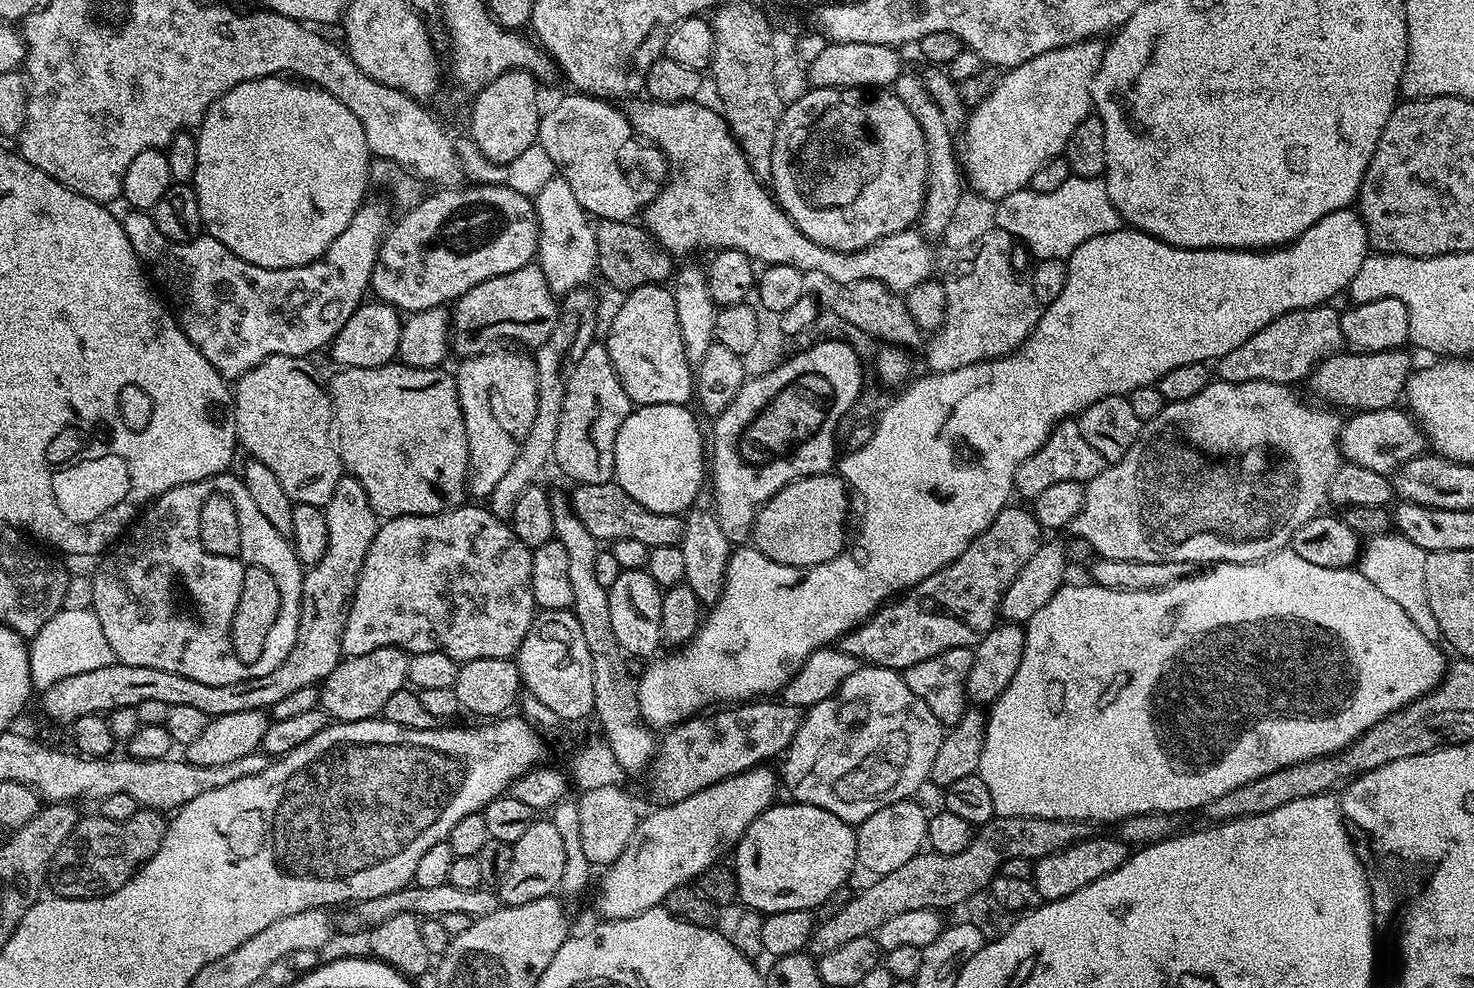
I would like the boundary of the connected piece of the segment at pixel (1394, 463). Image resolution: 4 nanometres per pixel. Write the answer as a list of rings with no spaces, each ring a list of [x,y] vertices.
[[[1400,406],[1349,415],[1340,430],[1341,457],[1347,463],[1366,466],[1366,470],[1378,470],[1386,477],[1395,474],[1407,460],[1421,455],[1425,448],[1426,437],[1420,425]]]

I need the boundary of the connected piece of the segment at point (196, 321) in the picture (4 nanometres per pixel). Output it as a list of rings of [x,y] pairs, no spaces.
[[[372,198],[365,199],[364,203],[354,214],[350,226],[346,226],[346,230],[342,230],[342,234],[338,234],[338,238],[334,238],[332,245],[312,264],[303,264],[297,268],[263,268],[262,266],[254,266],[250,262],[238,258],[238,254],[226,250],[226,246],[222,246],[222,242],[218,242],[207,234],[201,234],[199,238],[190,242],[174,242],[170,238],[166,238],[166,234],[162,234],[162,230],[158,230],[158,226],[154,226],[151,215],[144,210],[125,211],[126,214],[122,216],[122,223],[126,230],[126,238],[130,238],[130,246],[134,246],[136,257],[150,273],[151,279],[157,285],[160,283],[164,287],[165,293],[163,292],[163,295],[170,301],[171,307],[174,309],[174,315],[179,320],[180,328],[186,334],[186,338],[190,338],[190,342],[194,342],[194,346],[198,346],[198,350],[202,350],[202,358],[206,358],[206,362],[210,362],[210,366],[214,366],[214,370],[218,370],[225,380],[235,382],[240,379],[242,374],[246,374],[254,366],[258,366],[258,362],[262,362],[271,356],[286,354],[287,356],[311,357],[313,355],[312,352],[318,351],[319,348],[327,349],[331,345],[333,338],[338,334],[338,330],[342,330],[342,326],[346,326],[346,318],[350,318],[350,314],[354,314],[354,310],[365,303],[367,296],[364,295],[369,295],[372,271],[380,253],[380,245],[384,243],[385,235],[390,227],[387,210],[387,206],[382,201],[372,200]]]

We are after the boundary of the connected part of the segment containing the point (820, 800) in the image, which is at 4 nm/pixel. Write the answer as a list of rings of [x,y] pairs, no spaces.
[[[861,666],[857,672],[850,674],[850,678],[846,678],[846,682],[842,682],[842,686],[834,695],[818,702],[813,708],[809,708],[803,713],[798,730],[794,734],[792,743],[786,749],[786,755],[783,757],[783,760],[785,759],[784,776],[782,772],[783,787],[784,784],[788,787],[788,792],[792,795],[789,797],[793,801],[818,806],[822,810],[842,818],[847,824],[859,826],[866,818],[870,818],[870,814],[874,814],[874,810],[882,810],[882,806],[890,806],[899,800],[915,797],[917,795],[915,792],[924,783],[926,785],[929,783],[934,766],[934,757],[938,755],[938,746],[942,746],[945,731],[945,725],[940,724],[938,718],[934,718],[934,714],[931,713],[930,706],[926,706],[926,702],[922,702],[922,698],[918,698],[918,694],[914,694],[914,690],[910,690],[910,686],[906,686],[903,675],[897,669]]]

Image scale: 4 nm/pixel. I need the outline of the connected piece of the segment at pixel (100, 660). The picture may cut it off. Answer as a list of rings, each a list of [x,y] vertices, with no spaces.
[[[66,607],[56,612],[54,618],[50,618],[50,622],[46,622],[46,626],[42,626],[42,630],[31,637],[28,657],[33,685],[40,690],[62,678],[70,678],[86,670],[98,670],[114,660],[110,642],[106,642],[106,634],[102,634],[102,625],[91,608],[70,610]]]

